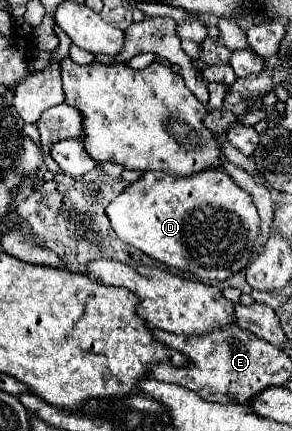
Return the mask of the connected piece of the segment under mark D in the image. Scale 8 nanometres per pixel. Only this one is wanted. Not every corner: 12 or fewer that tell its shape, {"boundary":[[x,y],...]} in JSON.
{"boundary":[[222,169],[146,171],[106,207],[124,243],[204,281],[260,223]]}

